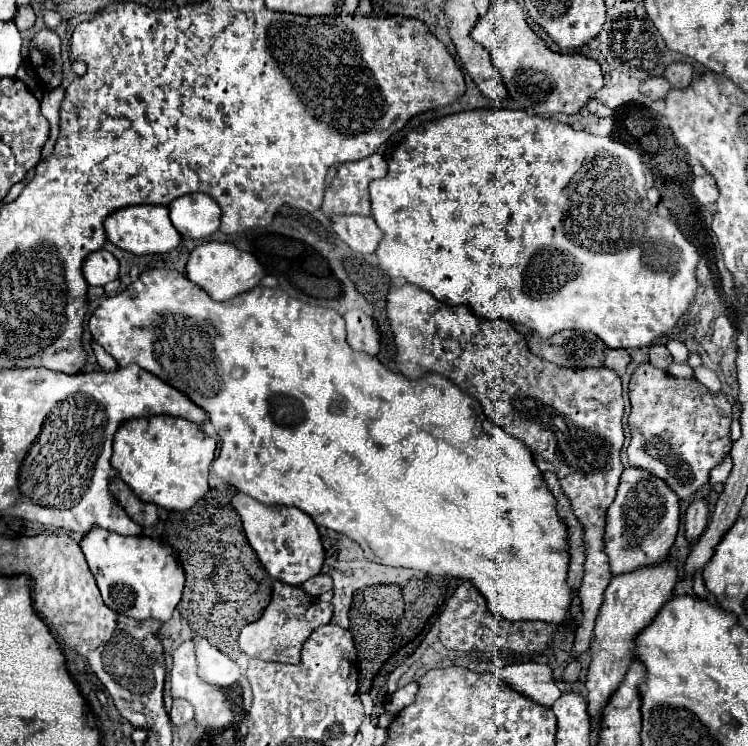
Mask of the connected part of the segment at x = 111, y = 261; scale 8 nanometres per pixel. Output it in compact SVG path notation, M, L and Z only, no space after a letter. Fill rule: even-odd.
M100 250L92 252L84 262L84 278L90 286L106 286L108 282L116 280L120 274L120 262L114 258L114 254Z

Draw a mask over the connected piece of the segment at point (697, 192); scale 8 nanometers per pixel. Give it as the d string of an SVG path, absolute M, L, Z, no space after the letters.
M700 176L692 182L692 194L694 198L702 204L702 206L708 206L712 202L718 200L720 196L720 190L716 186L716 180L712 176Z

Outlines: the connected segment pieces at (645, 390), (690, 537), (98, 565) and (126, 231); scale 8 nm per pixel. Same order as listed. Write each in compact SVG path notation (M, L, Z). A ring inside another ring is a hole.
M640 364L630 378L630 416L632 432L626 450L630 466L648 470L662 478L680 500L692 498L706 482L710 470L730 452L732 408L724 394L710 394L700 382L680 380L654 366Z
M696 498L688 506L684 522L686 522L686 540L692 544L704 532L706 524L708 524L708 504L706 504L706 498Z
M90 530L80 546L110 610L140 622L168 622L172 618L184 588L184 570L174 548L152 538L124 538L106 530Z
M130 206L130 208L122 208L122 210L118 210L118 212L114 212L114 214L110 214L106 218L104 228L106 228L108 240L114 246L118 246L122 250L128 250L132 254L162 254L162 252L170 252L182 240L182 236L172 226L172 220L168 216L166 206Z

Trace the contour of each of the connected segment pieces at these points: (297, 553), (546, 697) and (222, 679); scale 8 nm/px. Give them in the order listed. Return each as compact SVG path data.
M242 492L234 494L232 506L242 518L242 528L250 546L256 550L260 562L274 580L300 586L308 578L320 574L324 564L324 548L318 526L308 514L288 506L264 506L262 502Z
M508 664L500 676L508 686L542 706L552 706L552 702L556 702L556 698L560 698L562 694L556 686L552 668L548 664Z
M192 632L190 638L196 642L198 674L204 682L210 682L216 686L230 686L238 680L240 670L228 656L212 648L212 644L206 638L202 638L198 632Z

